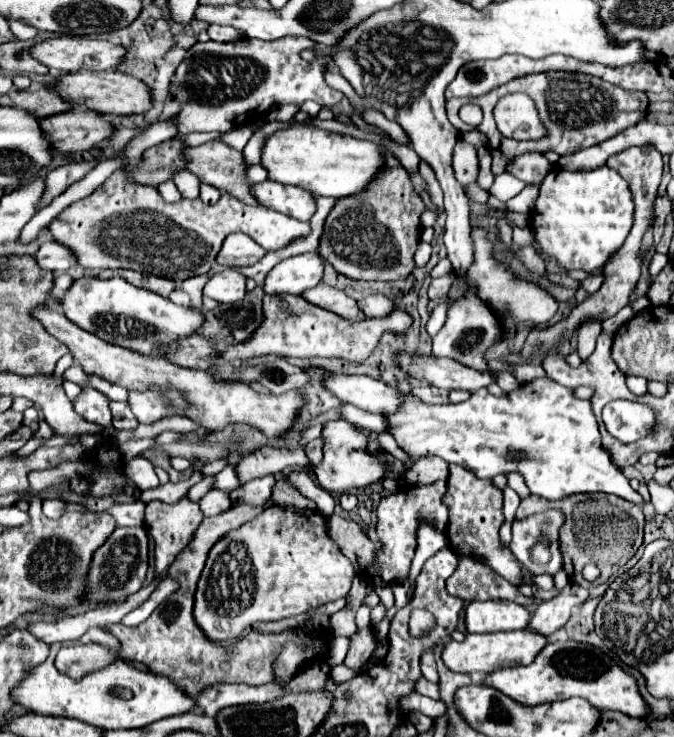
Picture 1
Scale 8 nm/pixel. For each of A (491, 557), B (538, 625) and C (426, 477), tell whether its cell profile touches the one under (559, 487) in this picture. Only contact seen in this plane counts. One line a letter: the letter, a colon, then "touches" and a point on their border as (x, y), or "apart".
A: touches (470, 470)
B: apart
C: touches (428, 458)

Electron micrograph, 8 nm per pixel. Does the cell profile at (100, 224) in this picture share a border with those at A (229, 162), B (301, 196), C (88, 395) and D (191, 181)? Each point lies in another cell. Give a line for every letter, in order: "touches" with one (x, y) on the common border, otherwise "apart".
A: touches (237, 198)
B: touches (281, 213)
C: apart
D: touches (190, 198)

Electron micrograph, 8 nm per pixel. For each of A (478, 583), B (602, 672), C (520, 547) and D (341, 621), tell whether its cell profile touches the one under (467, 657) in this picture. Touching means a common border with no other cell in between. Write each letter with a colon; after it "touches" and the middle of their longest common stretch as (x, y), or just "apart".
A: apart
B: touches (523, 664)
C: apart
D: apart

